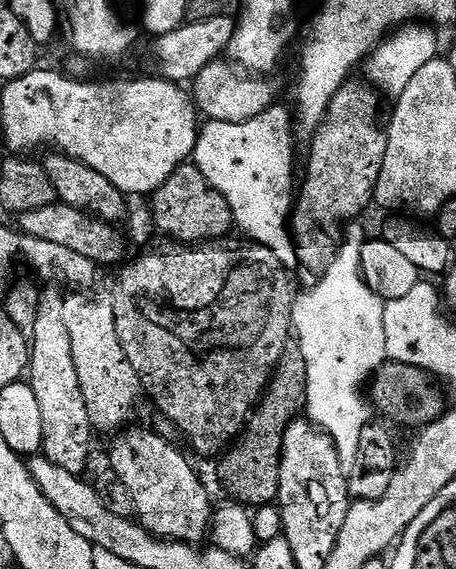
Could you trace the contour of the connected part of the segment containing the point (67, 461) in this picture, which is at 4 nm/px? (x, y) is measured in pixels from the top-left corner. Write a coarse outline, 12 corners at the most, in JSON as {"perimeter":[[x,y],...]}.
{"perimeter":[[41,290],[28,383],[41,456],[85,474],[96,437],[64,293]]}

